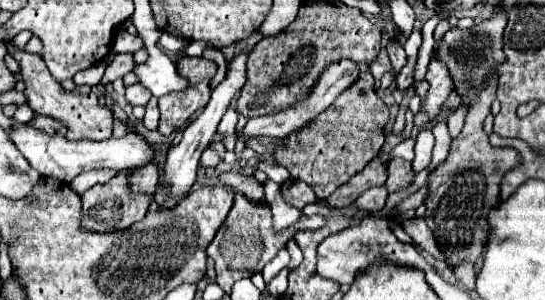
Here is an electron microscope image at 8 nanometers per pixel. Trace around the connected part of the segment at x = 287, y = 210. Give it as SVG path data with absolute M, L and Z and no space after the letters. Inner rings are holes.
M273 181L265 183L265 199L267 199L269 207L271 207L273 227L277 232L284 230L301 219L301 211L285 201L285 197L281 195L281 189L279 189L277 183L273 183Z

